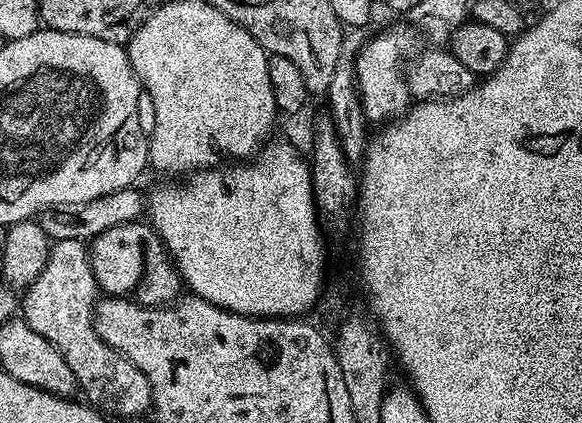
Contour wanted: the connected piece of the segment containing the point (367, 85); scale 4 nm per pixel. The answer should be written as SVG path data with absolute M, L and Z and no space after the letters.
M408 24L405 25L397 25L394 29L389 29L386 33L371 38L370 41L368 38L357 53L355 58L357 94L361 97L361 107L365 112L366 122L388 122L404 113L411 104L411 90L407 80L405 56L408 53L410 55L416 54L419 44L417 45L418 34Z

